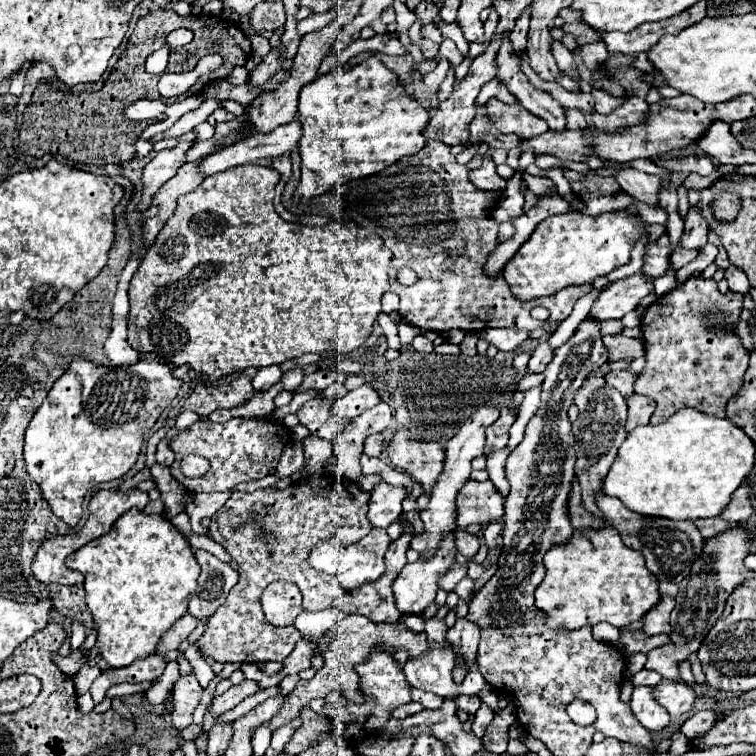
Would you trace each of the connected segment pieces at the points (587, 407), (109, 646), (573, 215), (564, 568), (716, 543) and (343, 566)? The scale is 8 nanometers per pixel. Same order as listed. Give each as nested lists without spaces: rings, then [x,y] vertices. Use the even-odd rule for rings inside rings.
[[[591,370],[583,382],[583,386],[575,392],[575,406],[579,408],[579,418],[573,422],[573,436],[575,436],[575,452],[577,464],[575,474],[577,482],[583,490],[583,506],[595,518],[599,518],[605,526],[607,520],[595,504],[595,494],[601,490],[603,480],[615,460],[615,454],[623,440],[627,438],[625,420],[627,420],[627,404],[625,398],[605,382],[605,374],[601,370]]]
[[[135,508],[119,516],[111,530],[67,558],[67,568],[77,570],[85,576],[85,592],[87,592],[87,610],[93,616],[97,626],[97,654],[109,664],[109,668],[123,668],[135,662],[137,658],[145,658],[153,654],[161,636],[177,622],[183,614],[187,614],[187,604],[195,594],[197,576],[201,572],[193,550],[183,538],[183,534],[161,514],[143,514]]]
[[[625,210],[599,214],[595,218],[581,212],[567,212],[545,218],[519,252],[503,266],[511,294],[523,302],[557,294],[567,286],[593,284],[595,278],[607,276],[631,258],[635,242],[641,238],[641,216],[631,216]]]
[[[607,526],[607,528],[601,528],[601,530],[577,530],[577,532],[573,532],[573,536],[571,536],[565,544],[559,544],[559,546],[551,548],[551,550],[545,554],[545,578],[543,578],[543,582],[541,582],[541,584],[537,586],[537,590],[535,590],[535,608],[541,610],[541,612],[545,612],[545,624],[547,624],[549,628],[561,628],[561,626],[565,626],[567,630],[579,630],[579,628],[583,628],[583,626],[595,626],[595,624],[599,624],[599,622],[609,622],[609,624],[613,624],[613,626],[617,626],[617,628],[623,628],[623,626],[629,626],[631,622],[641,620],[641,618],[645,616],[645,612],[649,612],[649,610],[659,602],[661,594],[659,594],[659,588],[657,588],[657,586],[659,586],[659,582],[657,582],[657,578],[647,570],[647,566],[645,566],[645,562],[643,562],[643,556],[637,554],[635,550],[627,548],[627,546],[621,542],[621,538],[619,538],[619,534],[617,534],[617,530],[615,530],[613,526]]]
[[[733,526],[733,530],[727,530],[707,540],[707,550],[703,550],[701,558],[695,562],[691,576],[679,584],[679,594],[675,598],[677,606],[671,612],[671,628],[673,628],[669,634],[671,642],[667,646],[653,648],[647,654],[645,668],[659,672],[663,678],[681,680],[679,664],[689,660],[689,656],[699,650],[705,634],[713,628],[713,624],[721,616],[725,608],[725,600],[731,596],[731,592],[747,578],[753,578],[753,572],[743,566],[743,558],[747,554],[749,554],[749,542],[745,528],[741,526]]]
[[[373,528],[365,538],[361,538],[359,542],[353,542],[353,544],[343,544],[337,538],[325,538],[321,542],[317,542],[317,546],[313,548],[313,552],[309,556],[309,564],[315,566],[317,570],[337,576],[337,580],[341,582],[341,586],[345,590],[355,590],[363,584],[375,582],[385,572],[383,556],[385,556],[389,544],[391,544],[391,538],[387,536],[385,530],[379,530],[379,528]]]

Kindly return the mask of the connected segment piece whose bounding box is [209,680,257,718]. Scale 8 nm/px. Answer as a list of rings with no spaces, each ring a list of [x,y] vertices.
[[[243,680],[239,686],[231,686],[227,692],[223,692],[223,694],[219,694],[219,696],[213,698],[213,702],[209,704],[211,716],[219,718],[221,714],[225,714],[227,710],[235,708],[241,700],[245,700],[247,696],[251,696],[255,692],[257,692],[257,686],[251,680]]]

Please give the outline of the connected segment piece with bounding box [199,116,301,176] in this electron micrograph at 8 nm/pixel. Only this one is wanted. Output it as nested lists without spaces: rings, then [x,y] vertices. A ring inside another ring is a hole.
[[[295,116],[291,122],[275,128],[271,134],[255,134],[255,138],[237,142],[235,146],[227,146],[207,156],[199,168],[203,170],[205,176],[211,176],[233,166],[255,164],[257,160],[263,158],[289,154],[299,144],[299,140],[301,140],[301,122]]]

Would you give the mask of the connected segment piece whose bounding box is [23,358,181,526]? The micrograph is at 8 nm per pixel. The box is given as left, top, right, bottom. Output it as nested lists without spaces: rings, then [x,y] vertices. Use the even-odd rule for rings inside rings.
[[[85,358],[71,362],[71,366],[53,384],[51,392],[33,414],[25,432],[23,448],[27,472],[39,484],[43,498],[49,502],[51,512],[57,518],[61,518],[69,526],[75,526],[81,520],[83,498],[87,496],[87,492],[97,484],[121,478],[133,468],[141,452],[145,434],[153,428],[157,418],[177,396],[179,388],[181,380],[173,376],[171,366],[167,366],[163,360],[137,360],[135,364],[123,364],[115,368],[97,366],[95,362]],[[81,380],[85,380],[85,404],[81,396]]]

